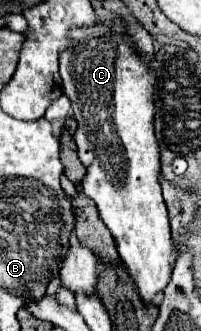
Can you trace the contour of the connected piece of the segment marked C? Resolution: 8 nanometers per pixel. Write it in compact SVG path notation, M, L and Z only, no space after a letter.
M118 18L112 26L106 22L96 22L94 26L74 26L68 32L70 44L60 52L60 76L62 92L72 102L72 112L78 122L74 132L74 142L78 146L78 156L86 168L86 176L80 186L86 196L90 196L104 224L110 228L122 262L128 266L136 288L144 302L152 302L158 292L162 292L172 276L172 238L166 204L162 200L160 188L160 146L154 136L154 80L156 72L152 66L142 62L140 52L134 48L126 36L124 20Z

